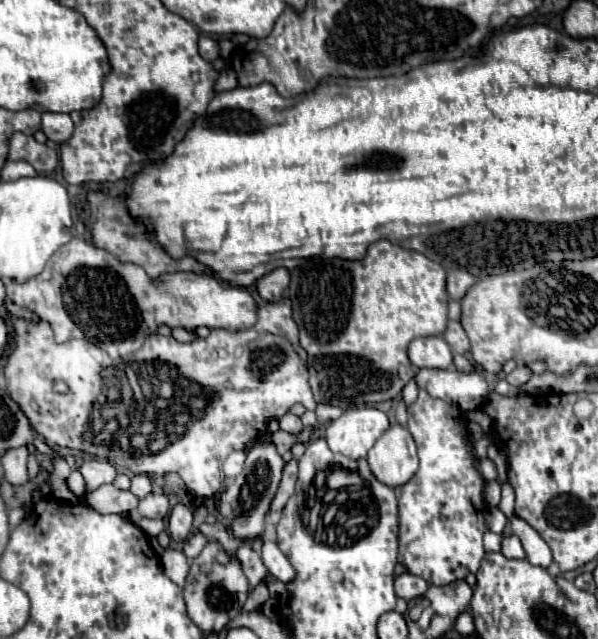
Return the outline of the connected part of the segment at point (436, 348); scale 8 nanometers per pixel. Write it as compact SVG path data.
M431 335L431 337L417 337L411 341L409 349L409 359L417 369L423 367L433 367L433 369L447 369L453 365L453 353L447 341L443 341L441 335Z

